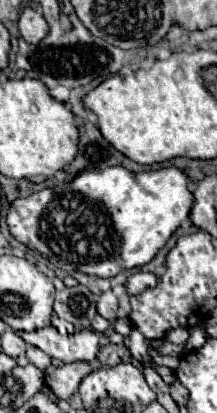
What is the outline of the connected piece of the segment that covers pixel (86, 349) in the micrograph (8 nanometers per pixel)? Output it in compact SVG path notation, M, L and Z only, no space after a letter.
M53 326L41 328L37 332L19 332L19 334L27 344L37 346L51 358L59 358L63 362L79 362L79 360L93 362L97 360L101 346L107 344L121 346L124 342L124 337L117 332L101 336L95 330L81 330L75 332L73 336L61 336Z

